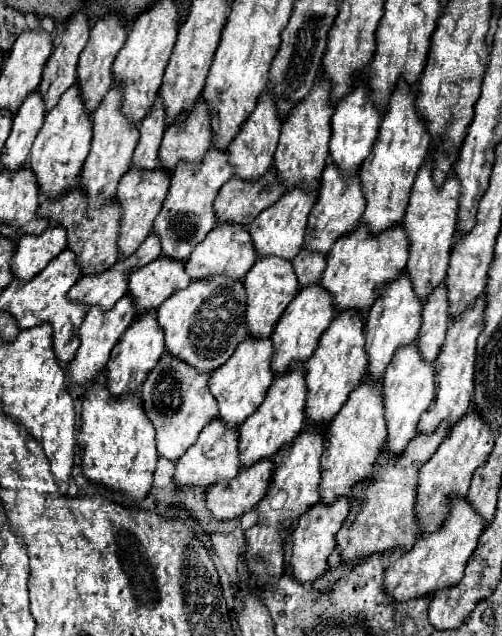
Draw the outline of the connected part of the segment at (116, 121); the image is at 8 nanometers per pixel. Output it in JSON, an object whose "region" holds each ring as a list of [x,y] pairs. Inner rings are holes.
{"region":[[[115,84],[109,88],[97,110],[93,112],[93,140],[91,140],[91,152],[83,164],[81,172],[81,184],[89,196],[89,204],[93,208],[99,208],[103,202],[115,198],[117,184],[121,176],[131,168],[131,156],[135,150],[135,144],[139,140],[139,128],[127,122],[121,112],[123,104],[123,86]]]}

